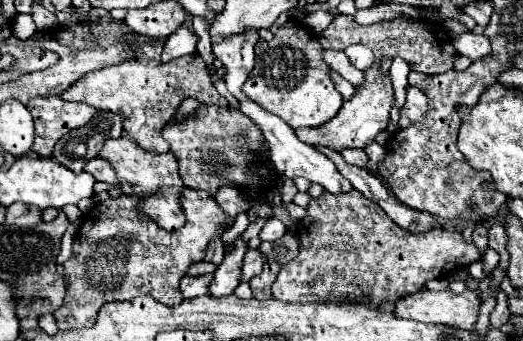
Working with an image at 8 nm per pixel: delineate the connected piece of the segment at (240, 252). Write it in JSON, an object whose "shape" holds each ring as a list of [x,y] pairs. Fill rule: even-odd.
{"shape":[[[240,237],[236,239],[236,243],[230,245],[228,255],[224,257],[222,265],[214,273],[214,281],[210,283],[210,295],[224,297],[234,293],[234,289],[240,285],[240,269],[242,269],[242,259],[246,249],[248,247]]]}

